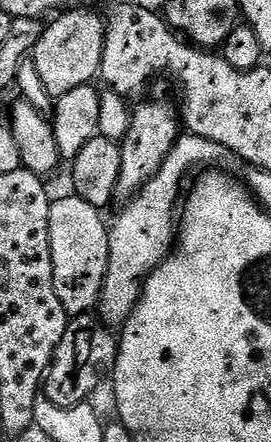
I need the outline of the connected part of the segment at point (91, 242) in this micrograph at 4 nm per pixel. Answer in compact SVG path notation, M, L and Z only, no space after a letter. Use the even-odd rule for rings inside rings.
M77 196L70 197L56 197L49 208L49 248L53 256L53 288L57 292L57 300L61 300L67 315L74 316L92 313L98 307L105 284L105 272L109 268L111 232L108 219L103 219L104 211L100 207L89 204Z

